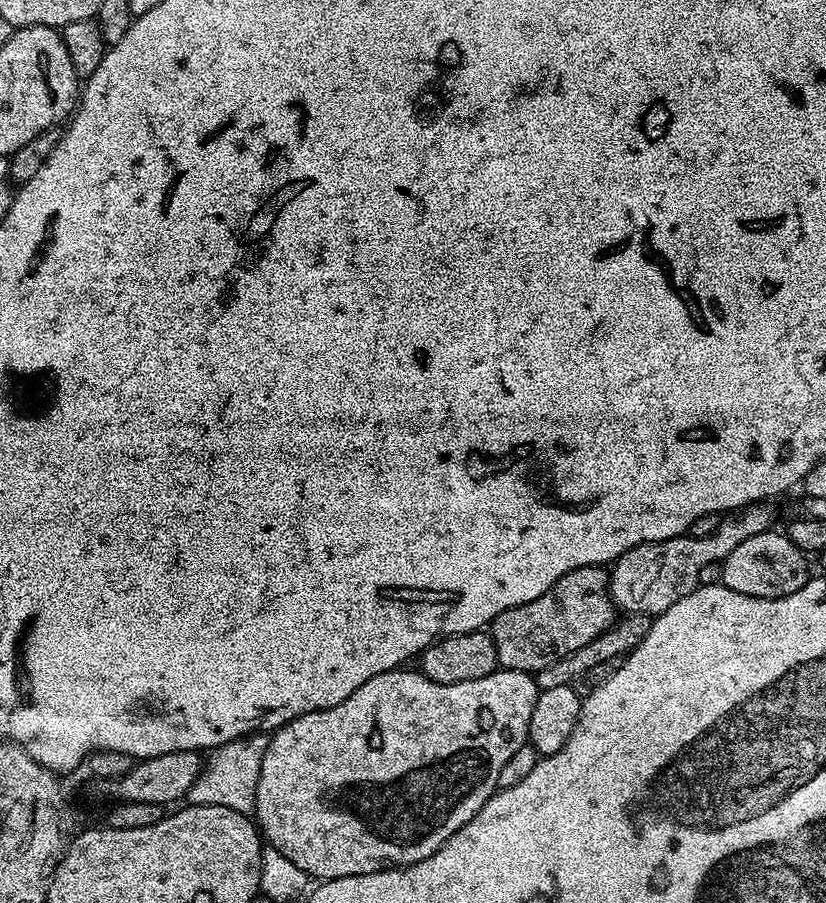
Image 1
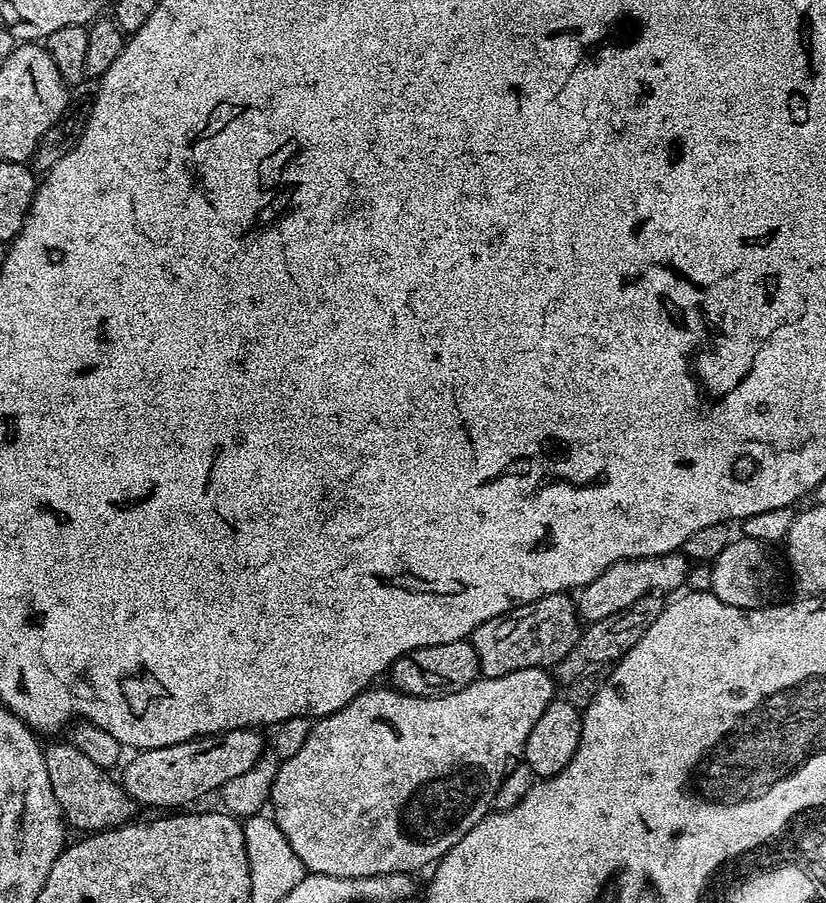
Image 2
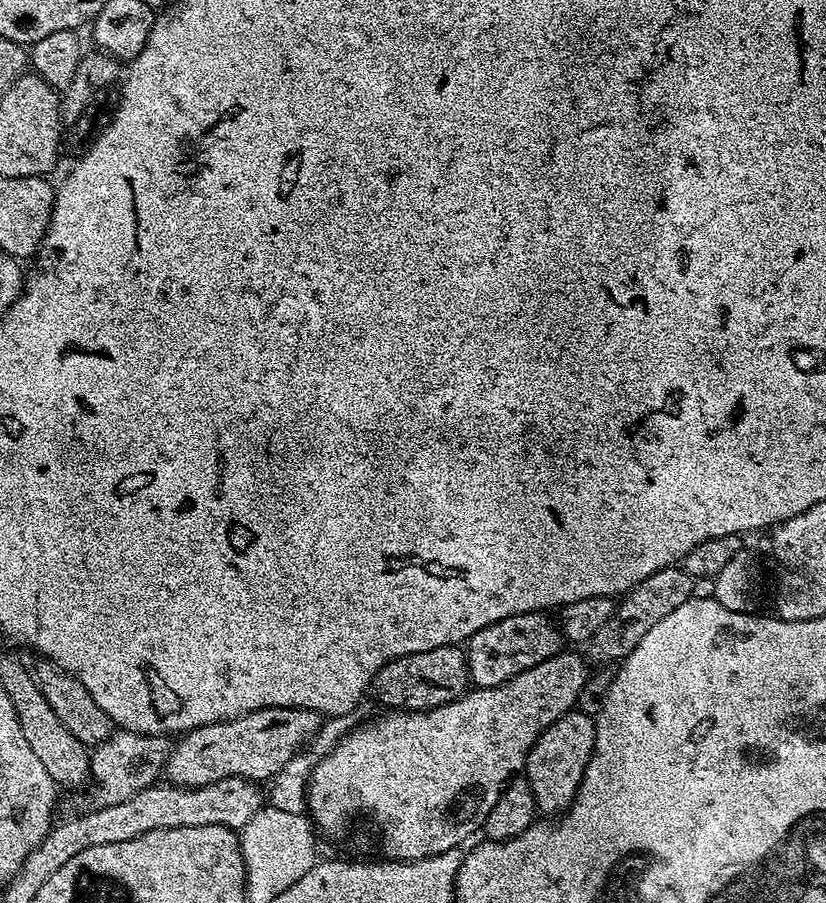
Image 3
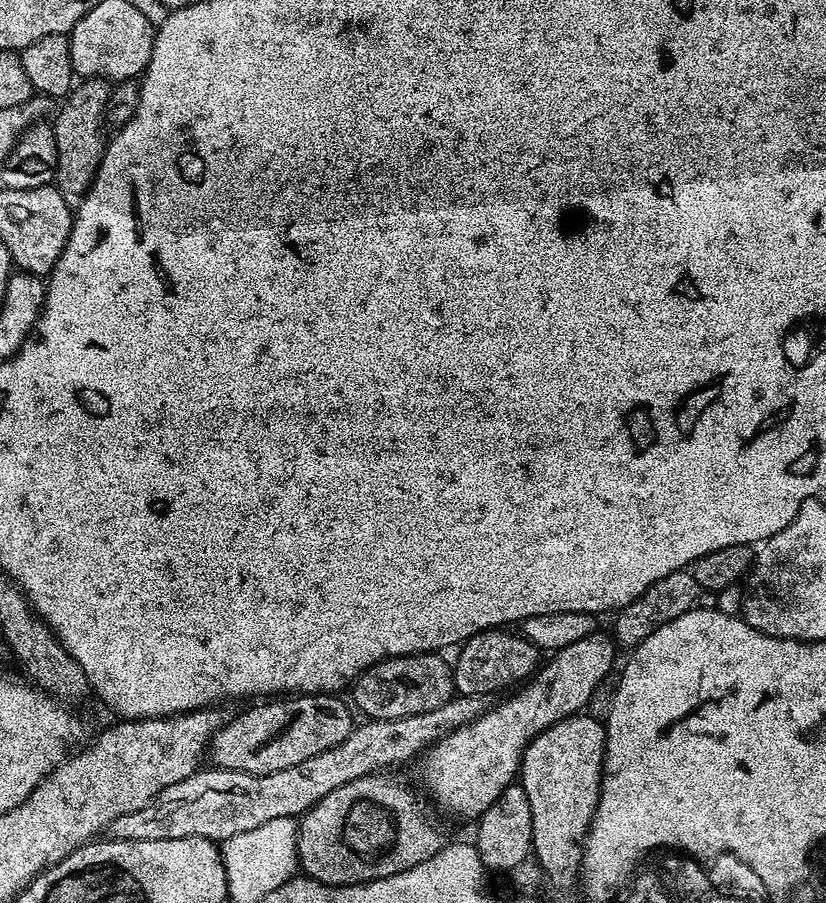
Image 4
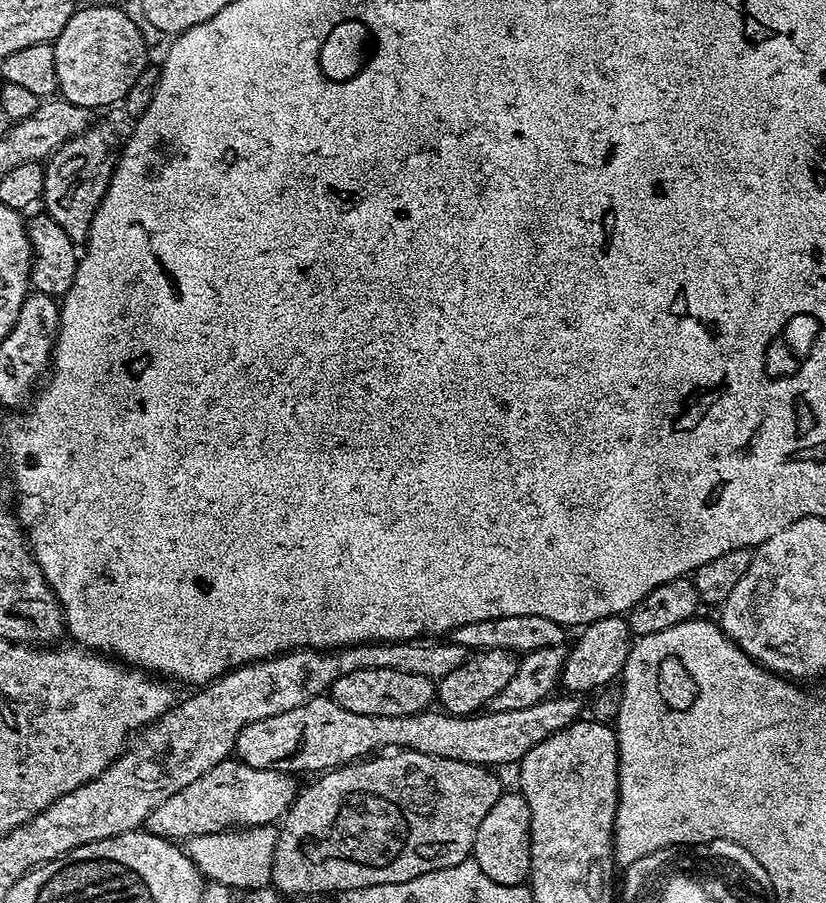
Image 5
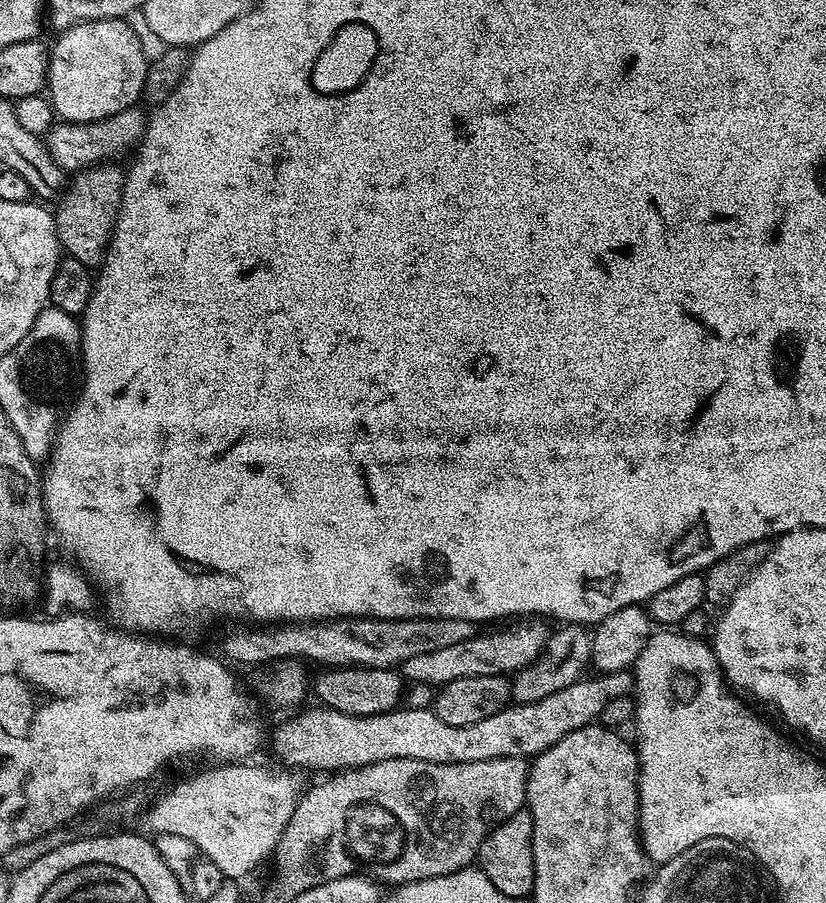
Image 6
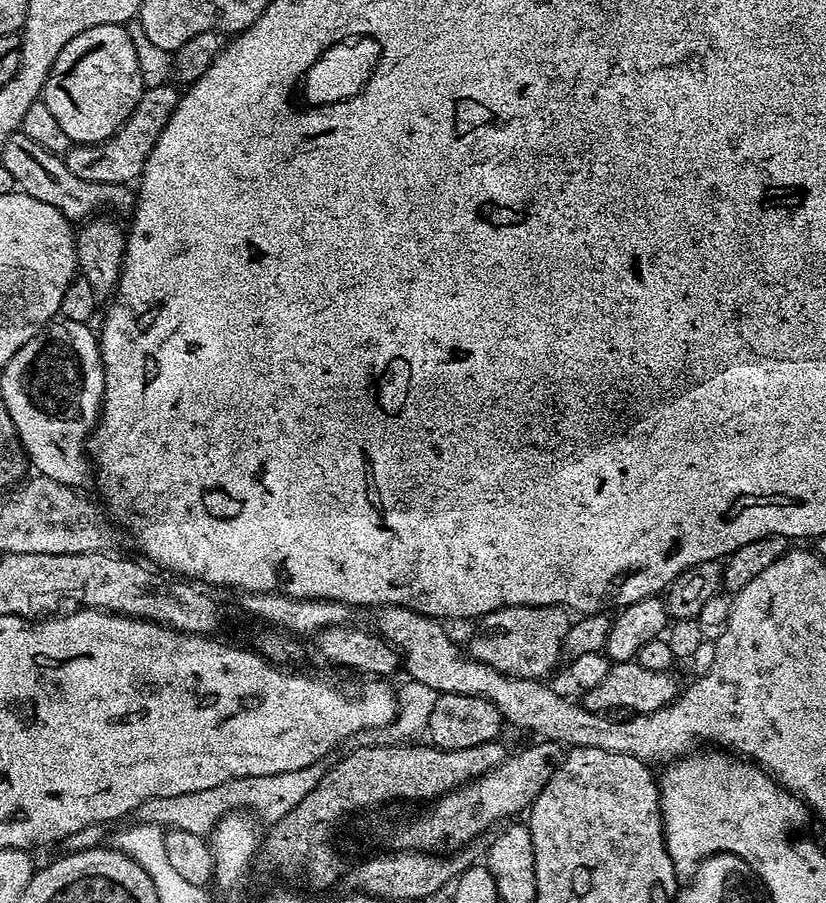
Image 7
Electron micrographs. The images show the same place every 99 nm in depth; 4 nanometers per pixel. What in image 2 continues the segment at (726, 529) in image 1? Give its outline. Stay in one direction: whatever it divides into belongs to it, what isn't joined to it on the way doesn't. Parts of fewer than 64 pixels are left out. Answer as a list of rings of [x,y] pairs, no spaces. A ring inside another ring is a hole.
[[[671,552],[665,556],[651,556],[645,560],[623,560],[610,566],[594,582],[579,589],[576,611],[581,621],[593,624],[602,618],[610,618],[630,606],[643,596],[653,594],[672,594],[685,587],[690,561],[680,552]],[[675,588],[680,588],[676,589]],[[673,591],[673,592],[672,592]],[[672,592],[672,593],[668,593]]]

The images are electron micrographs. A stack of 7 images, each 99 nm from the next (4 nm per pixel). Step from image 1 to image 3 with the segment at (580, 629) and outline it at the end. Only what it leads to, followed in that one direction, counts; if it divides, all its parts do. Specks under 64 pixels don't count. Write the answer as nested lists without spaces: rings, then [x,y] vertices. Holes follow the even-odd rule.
[[[523,612],[474,633],[466,642],[469,681],[478,688],[493,688],[558,655],[562,650],[560,629],[557,621],[548,616],[544,612]]]

